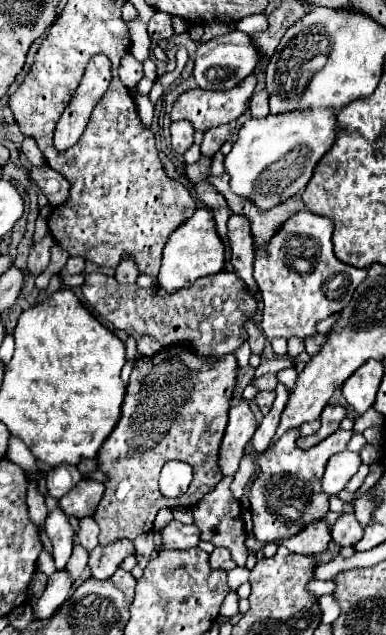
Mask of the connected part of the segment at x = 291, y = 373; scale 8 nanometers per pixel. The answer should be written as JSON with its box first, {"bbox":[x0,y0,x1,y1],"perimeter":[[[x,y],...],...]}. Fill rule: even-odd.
{"bbox":[277,369,297,395],"perimeter":[[[283,369],[283,371],[279,371],[277,373],[279,375],[279,381],[287,387],[287,391],[289,391],[289,395],[293,393],[293,389],[295,389],[295,381],[297,381],[297,371],[295,369]]]}

